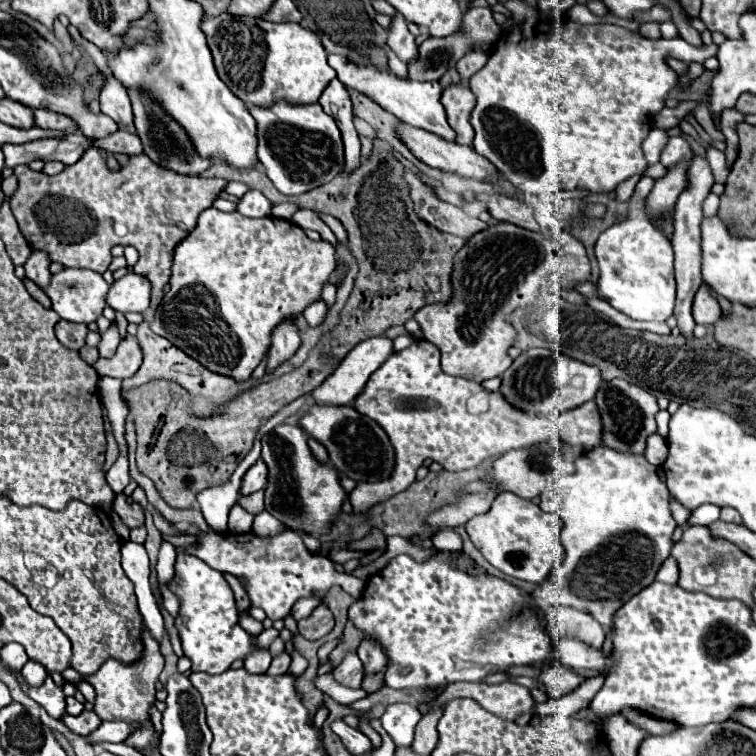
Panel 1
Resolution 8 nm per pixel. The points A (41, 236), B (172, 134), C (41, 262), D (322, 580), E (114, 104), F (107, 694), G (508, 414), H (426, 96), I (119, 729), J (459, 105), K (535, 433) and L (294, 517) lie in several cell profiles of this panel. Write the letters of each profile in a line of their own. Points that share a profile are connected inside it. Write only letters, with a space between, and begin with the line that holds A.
A
B
C
D
E
F
G K
H
I
J
L

